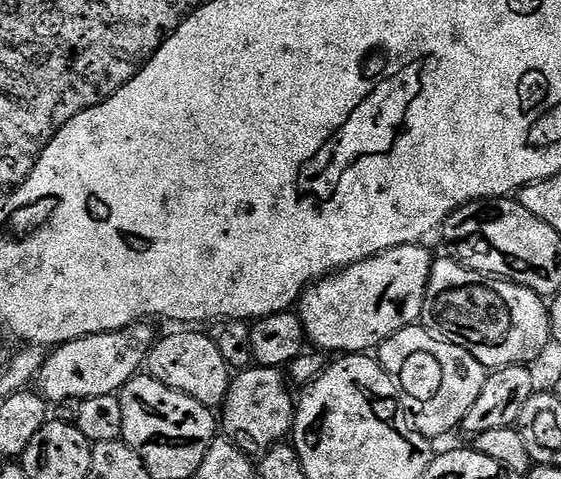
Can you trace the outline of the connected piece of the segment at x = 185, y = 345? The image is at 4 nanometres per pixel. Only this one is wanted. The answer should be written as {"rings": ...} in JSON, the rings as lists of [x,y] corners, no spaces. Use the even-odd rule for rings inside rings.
{"rings":[[[175,329],[172,335],[167,335],[164,339],[162,336],[147,354],[145,367],[154,379],[161,381],[166,387],[171,387],[175,391],[180,391],[189,397],[193,397],[193,401],[197,401],[201,405],[219,409],[222,408],[223,399],[227,395],[227,390],[233,378],[233,371],[232,368],[227,366],[225,357],[221,357],[221,352],[217,349],[217,345],[213,345],[210,334],[203,332],[202,335],[199,331],[202,330]]]}

